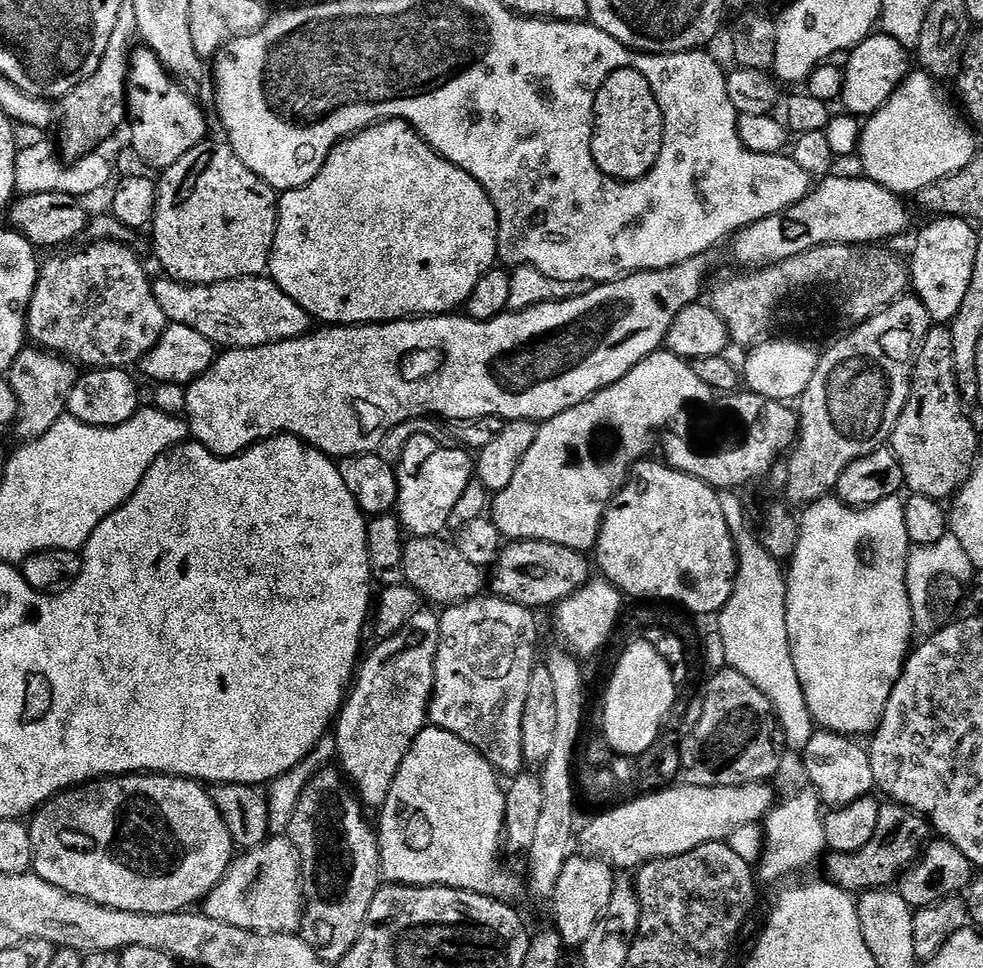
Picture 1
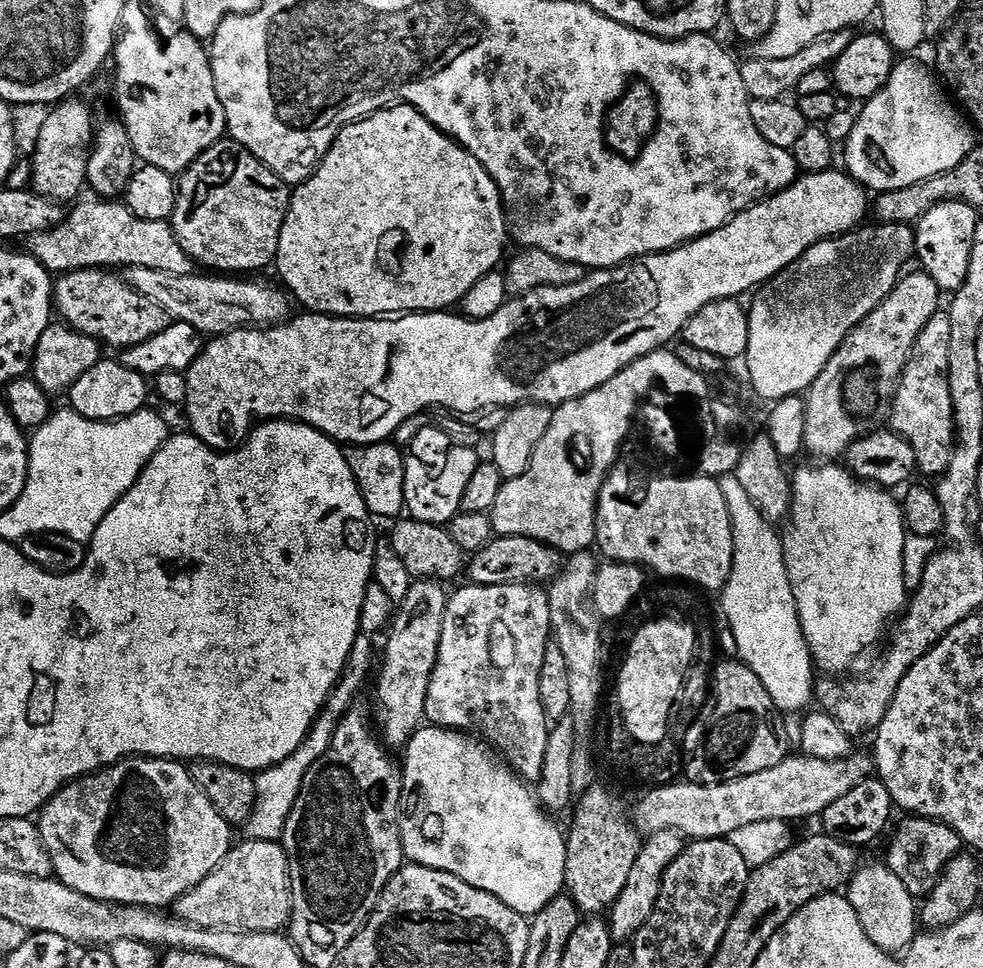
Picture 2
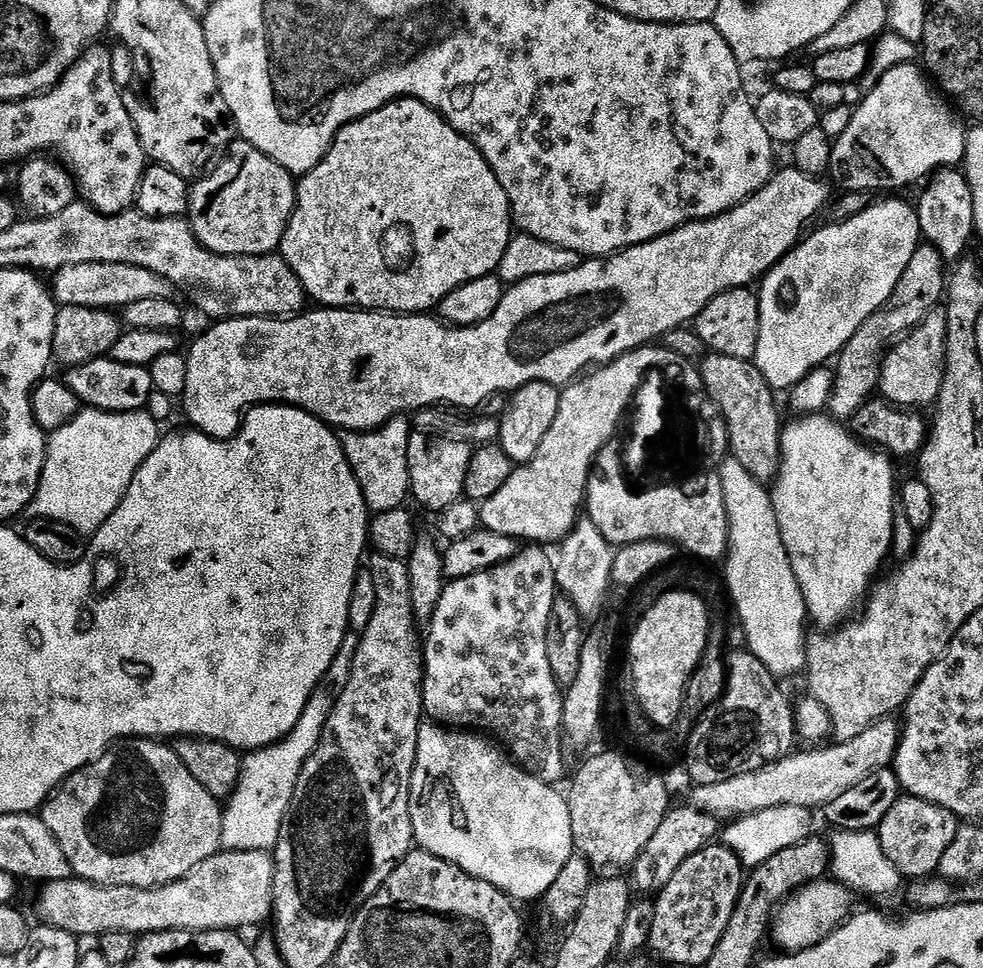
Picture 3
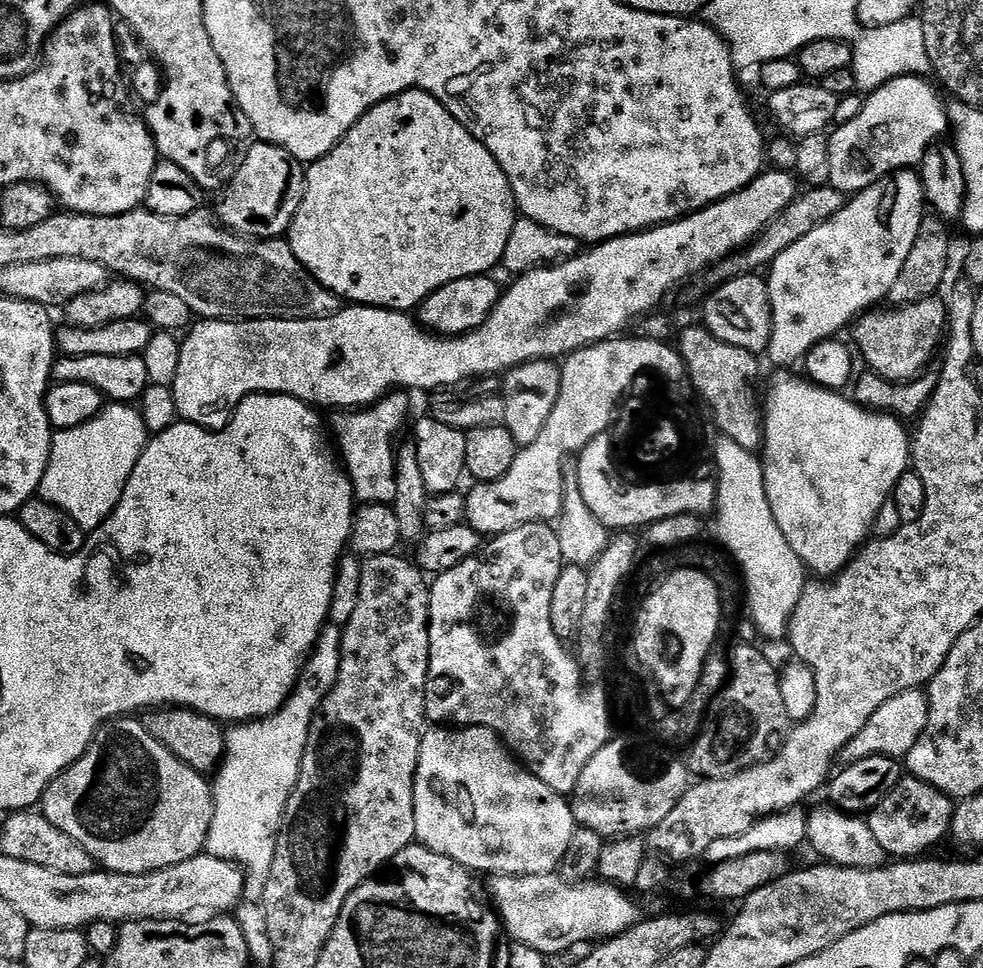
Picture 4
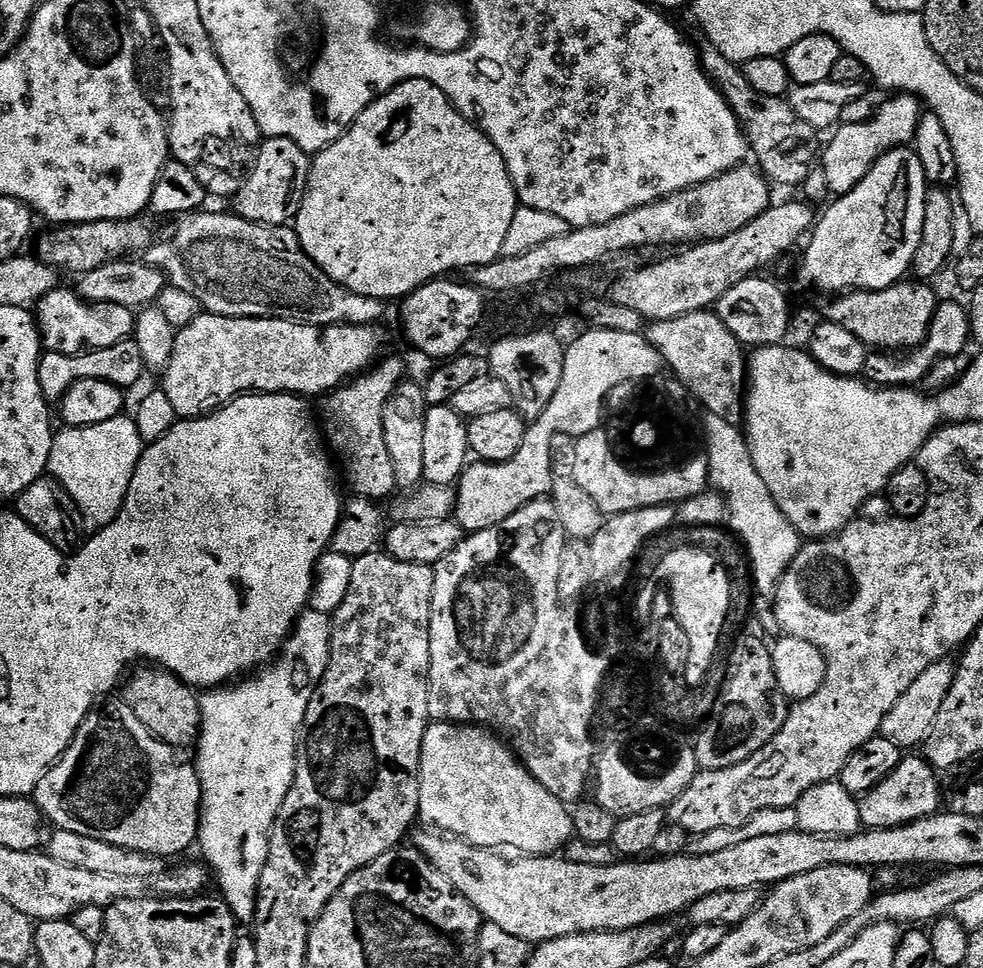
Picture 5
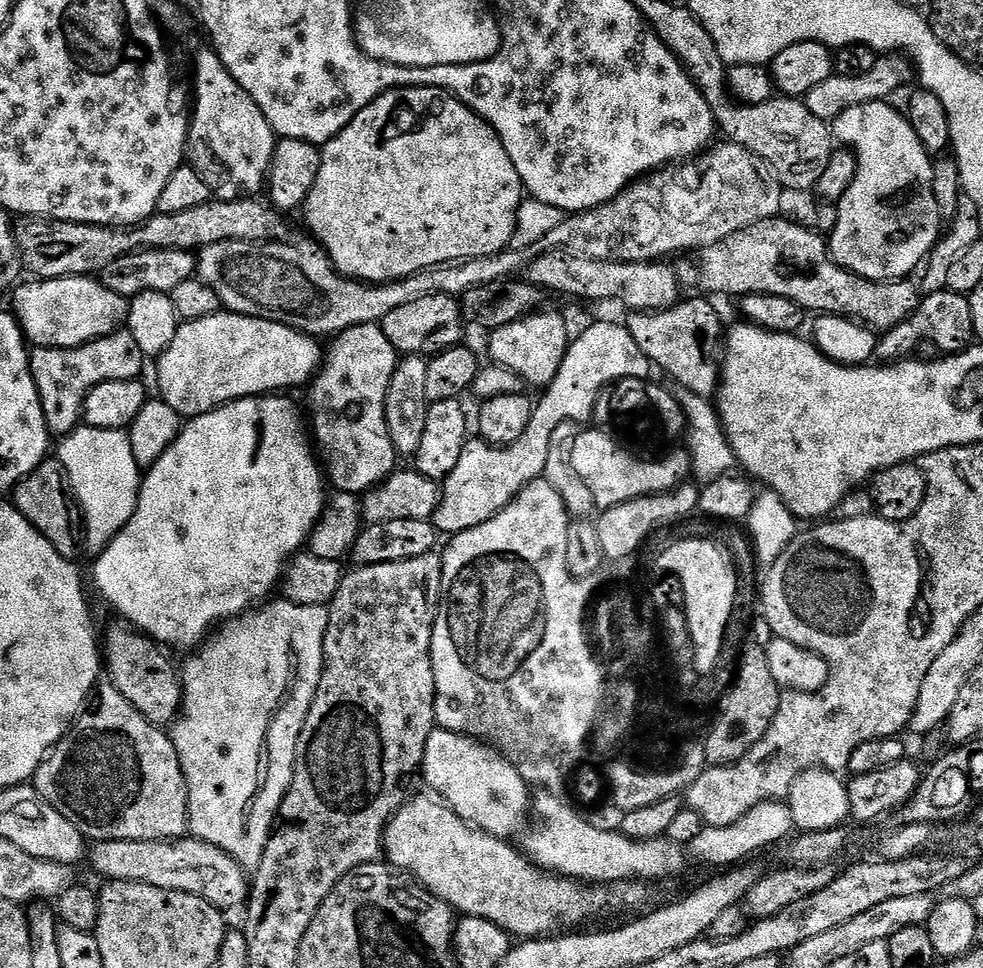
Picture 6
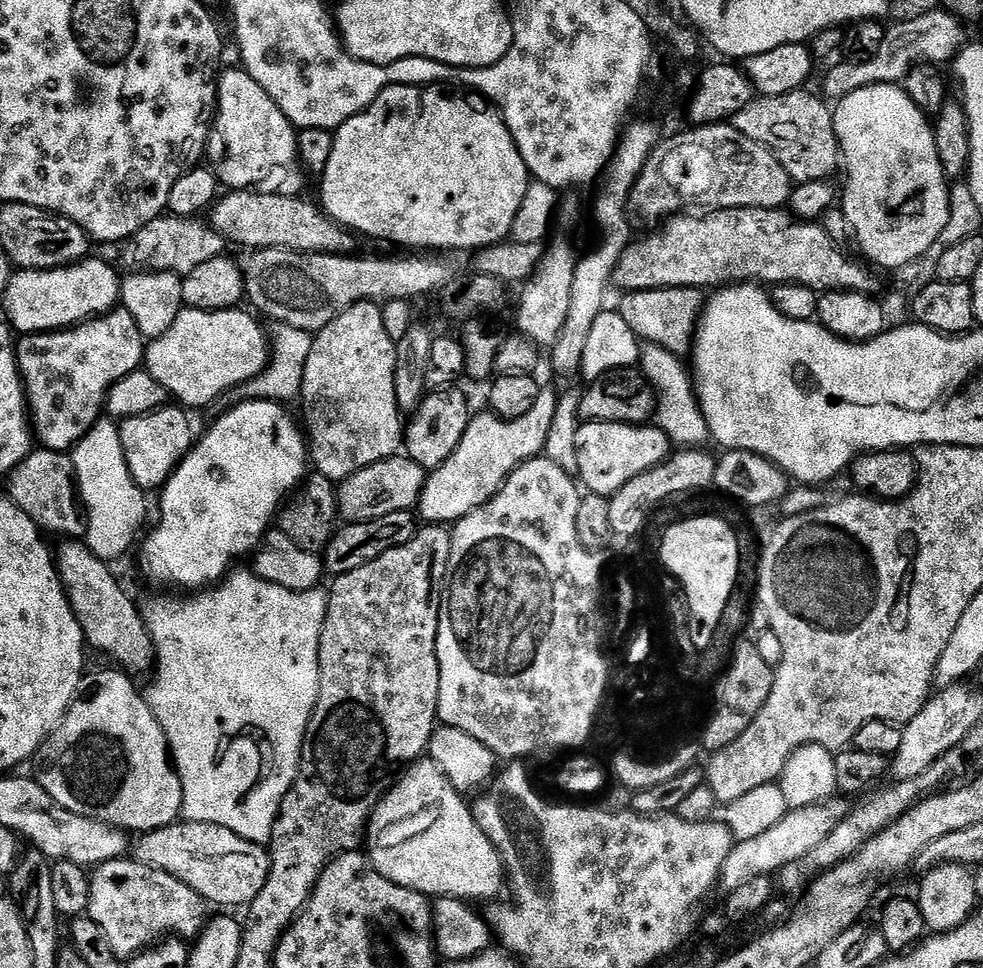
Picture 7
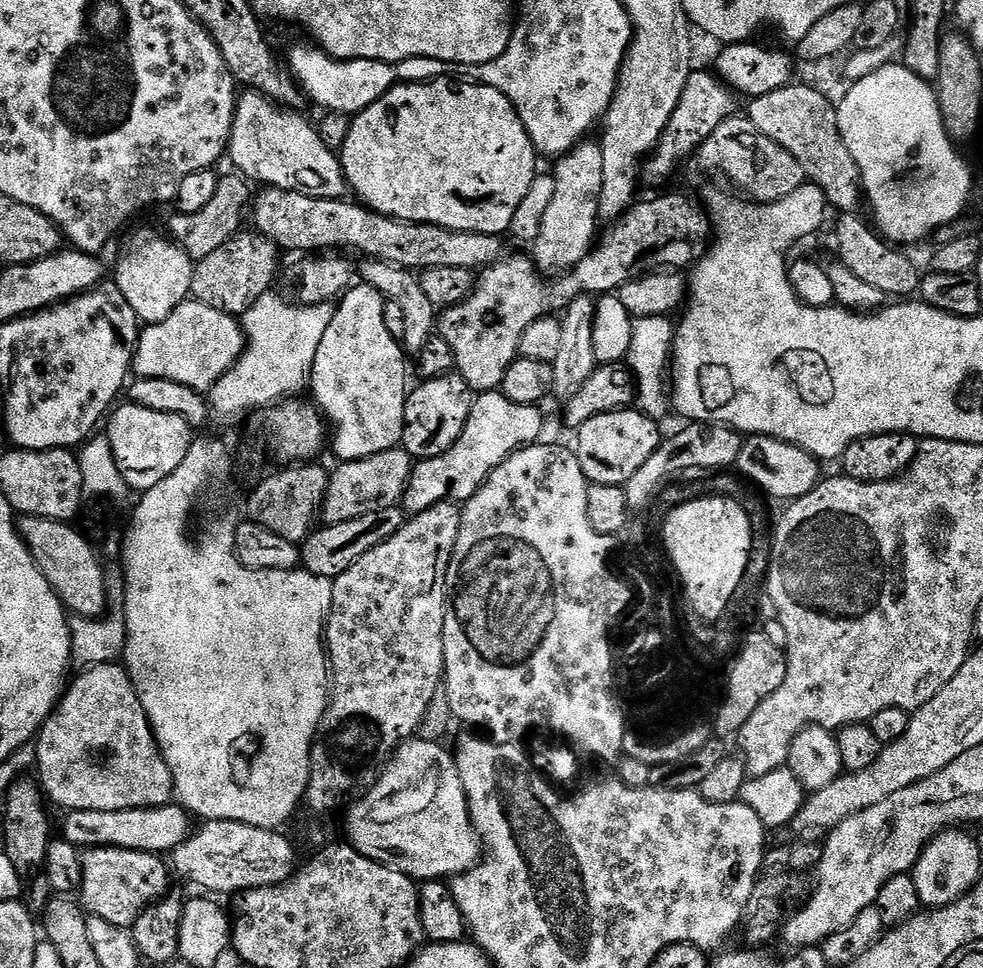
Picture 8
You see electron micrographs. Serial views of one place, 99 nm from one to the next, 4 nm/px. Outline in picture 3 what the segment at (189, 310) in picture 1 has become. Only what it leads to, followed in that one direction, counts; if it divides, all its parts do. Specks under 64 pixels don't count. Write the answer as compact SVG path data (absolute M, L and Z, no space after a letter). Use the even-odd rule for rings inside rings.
M86 262L82 266L66 266L54 273L50 280L52 299L60 306L86 306L123 310L146 298L169 299L174 289L171 282L142 266L114 262Z

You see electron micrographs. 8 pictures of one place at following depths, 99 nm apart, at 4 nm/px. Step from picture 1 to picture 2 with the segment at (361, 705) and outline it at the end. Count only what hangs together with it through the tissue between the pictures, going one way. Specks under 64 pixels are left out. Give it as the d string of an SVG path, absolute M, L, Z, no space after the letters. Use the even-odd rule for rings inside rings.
M413 579L406 598L398 601L387 633L388 645L384 648L384 661L379 661L376 680L376 704L381 708L378 732L389 749L403 749L416 729L425 723L424 707L430 690L430 678L438 658L442 638L442 622L446 618L449 589L439 580Z

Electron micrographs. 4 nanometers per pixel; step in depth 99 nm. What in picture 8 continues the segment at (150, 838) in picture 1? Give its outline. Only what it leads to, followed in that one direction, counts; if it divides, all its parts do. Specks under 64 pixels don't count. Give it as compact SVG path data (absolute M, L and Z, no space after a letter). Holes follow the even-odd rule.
M123 663L96 664L90 668L85 668L79 673L80 677L76 681L73 679L67 685L66 691L60 698L56 709L48 715L47 722L38 733L35 741L37 746L37 760L35 767L40 770L38 783L47 799L56 804L61 804L64 810L81 812L82 810L130 810L131 808L160 808L164 804L171 804L174 800L174 789L172 786L172 775L166 766L163 754L156 745L156 735L152 733L152 728L148 724L146 710L142 710L142 702L134 690L132 680L128 676L128 669Z

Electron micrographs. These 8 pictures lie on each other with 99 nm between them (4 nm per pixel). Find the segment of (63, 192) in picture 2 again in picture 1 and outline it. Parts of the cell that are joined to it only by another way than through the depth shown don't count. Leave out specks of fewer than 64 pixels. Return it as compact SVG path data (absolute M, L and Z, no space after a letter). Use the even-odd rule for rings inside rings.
M125 2L118 10L118 22L114 25L114 34L110 34L110 43L98 70L90 74L70 94L62 97L58 104L58 128L60 124L60 142L58 152L65 161L73 162L95 153L128 120L128 66L132 63L134 45L138 40L138 18L134 6Z

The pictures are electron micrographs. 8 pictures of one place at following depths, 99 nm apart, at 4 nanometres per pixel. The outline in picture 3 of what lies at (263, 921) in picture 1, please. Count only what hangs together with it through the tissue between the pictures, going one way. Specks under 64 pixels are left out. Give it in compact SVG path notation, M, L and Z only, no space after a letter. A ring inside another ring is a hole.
M225 852L206 858L190 874L181 880L163 884L160 888L135 888L134 886L102 886L91 884L88 880L69 878L44 884L40 892L40 920L52 928L66 930L78 938L92 936L99 938L110 930L126 930L126 934L137 938L145 932L205 932L206 930L245 930L251 924L260 924L273 915L272 887L274 886L273 857L266 852Z

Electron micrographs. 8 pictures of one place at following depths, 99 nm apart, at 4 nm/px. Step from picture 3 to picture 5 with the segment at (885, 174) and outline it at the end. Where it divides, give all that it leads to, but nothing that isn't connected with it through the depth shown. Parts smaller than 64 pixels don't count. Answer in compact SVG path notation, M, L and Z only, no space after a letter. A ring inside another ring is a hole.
M900 94L895 98L888 98L872 113L870 120L863 120L857 124L841 123L831 133L832 141L822 148L822 167L826 174L829 193L845 196L866 174L870 174L872 167L882 159L887 152L895 148L911 145L916 138L916 127L922 115L922 104L911 94Z

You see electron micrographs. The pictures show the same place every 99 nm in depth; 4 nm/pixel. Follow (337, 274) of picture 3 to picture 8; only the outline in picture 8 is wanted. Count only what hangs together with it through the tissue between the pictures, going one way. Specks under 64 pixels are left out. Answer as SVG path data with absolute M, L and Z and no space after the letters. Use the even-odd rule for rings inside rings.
M437 78L423 82L405 82L397 84L385 96L375 100L369 108L355 113L350 130L346 134L346 142L338 150L340 169L344 172L344 179L357 201L377 212L382 216L392 216L395 220L409 220L419 224L433 224L439 228L449 228L455 232L473 232L474 234L486 234L487 236L503 237L511 229L514 222L514 210L522 198L526 198L526 190L534 182L538 175L536 160L538 153L526 134L526 126L522 126L522 118L516 113L516 107L498 90L494 90L489 84L479 82L467 82L463 84L460 78Z

